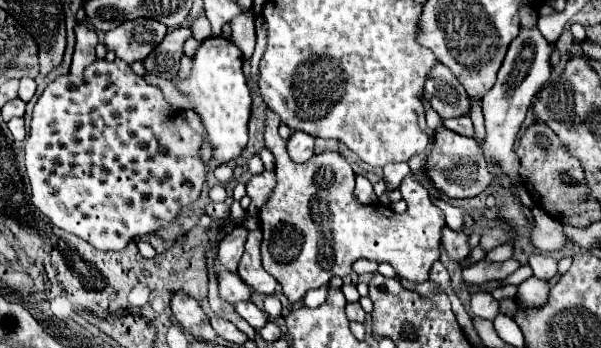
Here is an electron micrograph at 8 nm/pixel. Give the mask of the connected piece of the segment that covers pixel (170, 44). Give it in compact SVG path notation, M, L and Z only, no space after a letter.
M178 27L174 31L170 31L164 41L144 59L144 65L148 69L148 73L154 73L162 79L176 79L178 69L180 69L180 59L184 55L182 47L184 41L192 37L190 27Z

